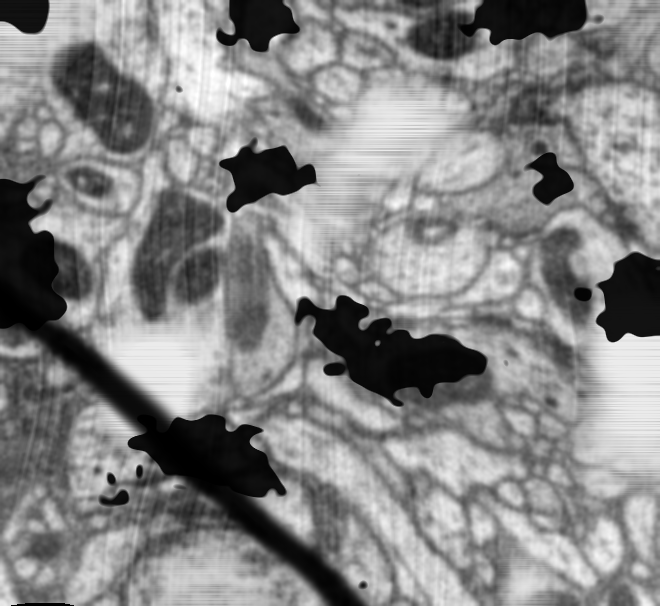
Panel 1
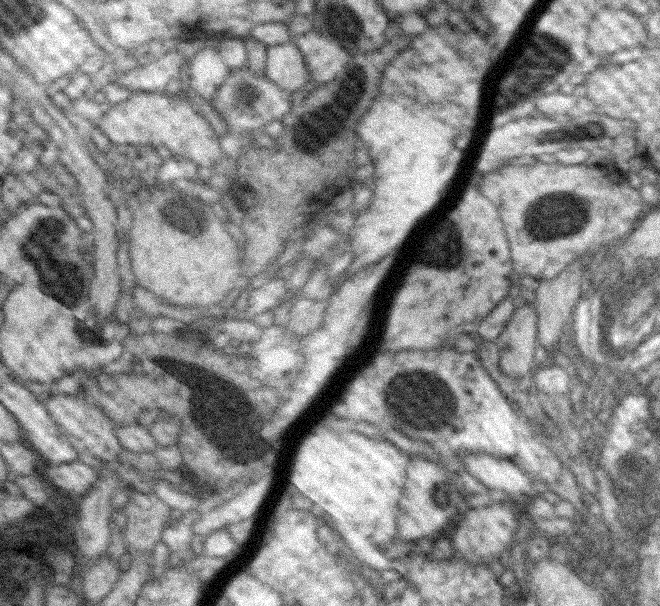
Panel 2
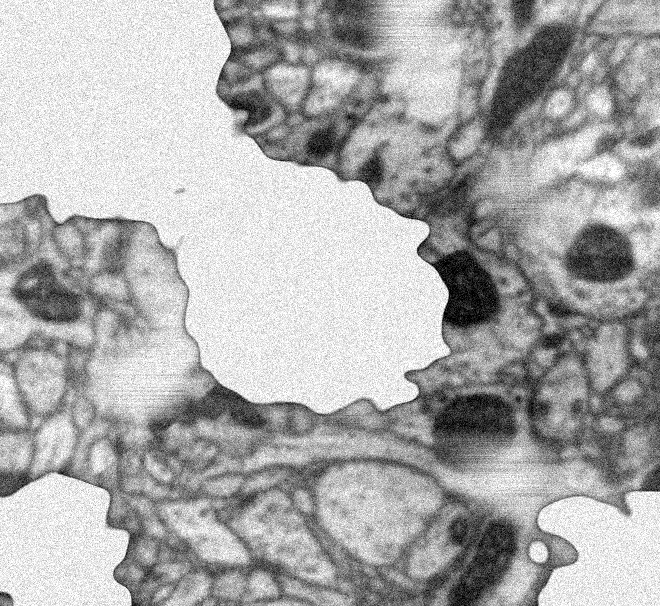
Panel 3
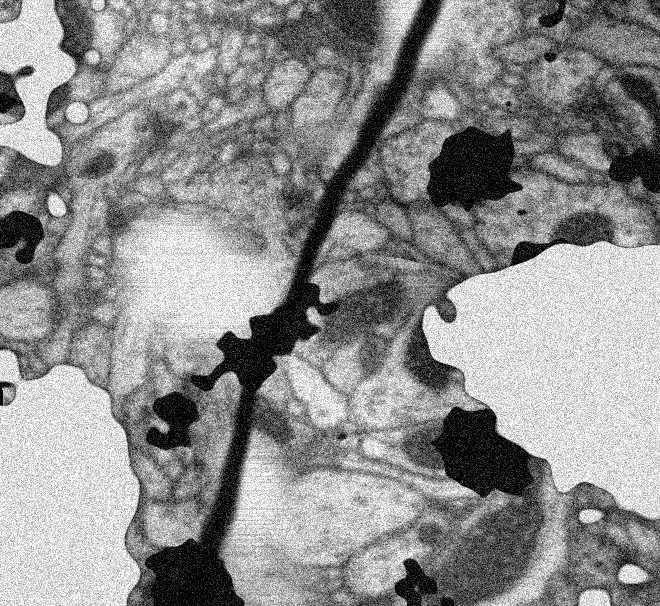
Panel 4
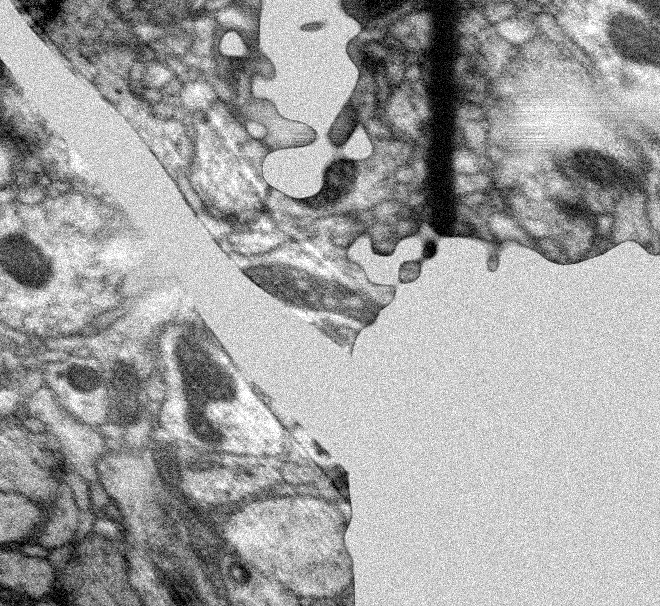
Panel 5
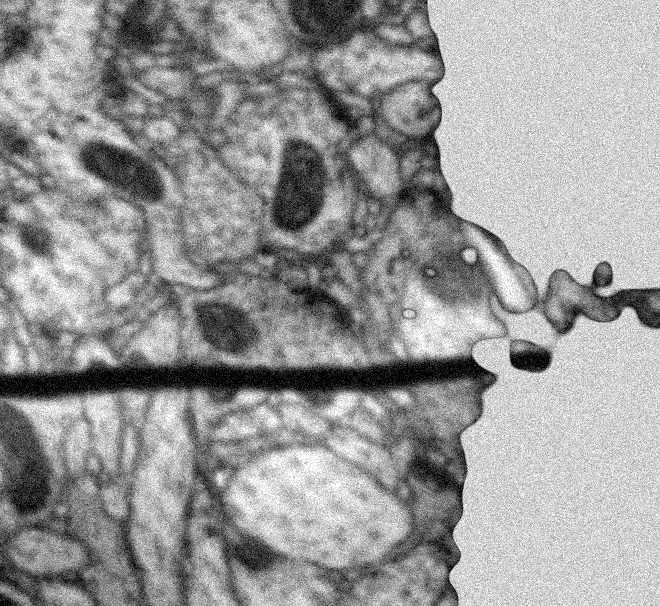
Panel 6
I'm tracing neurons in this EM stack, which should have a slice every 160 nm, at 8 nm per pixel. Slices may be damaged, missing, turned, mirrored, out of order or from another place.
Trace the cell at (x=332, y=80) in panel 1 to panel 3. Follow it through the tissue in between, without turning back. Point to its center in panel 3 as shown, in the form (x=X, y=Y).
(x=288, y=83)

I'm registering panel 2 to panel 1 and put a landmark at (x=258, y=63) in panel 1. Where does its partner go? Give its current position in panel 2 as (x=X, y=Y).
(x=377, y=64)

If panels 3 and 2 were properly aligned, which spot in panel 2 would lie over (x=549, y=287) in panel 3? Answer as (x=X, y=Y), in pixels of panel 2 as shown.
(x=515, y=247)

